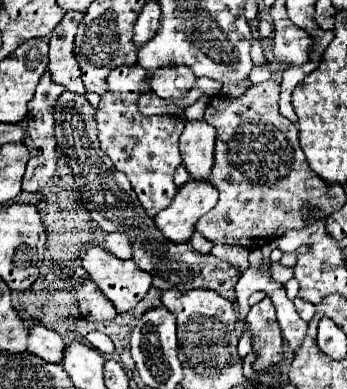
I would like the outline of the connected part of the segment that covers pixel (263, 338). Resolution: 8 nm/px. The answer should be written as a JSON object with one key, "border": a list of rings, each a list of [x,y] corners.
{"border":[[[263,297],[259,303],[251,307],[245,323],[253,335],[253,351],[257,353],[253,369],[263,371],[275,367],[283,357],[283,337],[271,297]]]}

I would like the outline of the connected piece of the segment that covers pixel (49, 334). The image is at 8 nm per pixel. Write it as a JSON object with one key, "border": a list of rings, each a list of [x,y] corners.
{"border":[[[31,323],[31,325],[27,325],[27,329],[29,329],[27,351],[43,357],[45,361],[59,363],[61,357],[63,357],[63,349],[65,349],[63,339],[55,331],[43,327],[41,323]]]}

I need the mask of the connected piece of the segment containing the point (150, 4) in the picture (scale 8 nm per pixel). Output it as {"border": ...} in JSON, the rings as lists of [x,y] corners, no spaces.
{"border":[[[145,1],[139,19],[135,23],[135,45],[143,45],[143,41],[149,41],[151,33],[155,33],[155,29],[159,27],[159,17],[161,17],[161,9],[157,1]]]}

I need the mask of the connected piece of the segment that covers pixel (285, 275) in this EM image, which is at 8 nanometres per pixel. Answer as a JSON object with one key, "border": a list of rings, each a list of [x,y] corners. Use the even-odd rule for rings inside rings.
{"border":[[[279,263],[271,265],[271,279],[275,279],[277,283],[287,283],[293,277],[293,271],[287,267],[281,267]]]}

